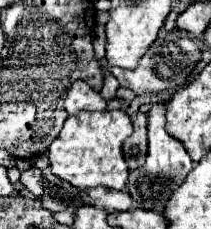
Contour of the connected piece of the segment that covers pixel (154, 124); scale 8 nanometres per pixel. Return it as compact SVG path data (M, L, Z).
M154 103L148 109L148 153L146 153L146 163L144 163L144 167L140 167L138 171L134 171L128 177L128 185L124 187L124 191L130 193L130 197L134 199L138 209L162 211L162 207L166 205L166 201L170 199L174 189L178 189L178 185L186 179L186 175L190 173L190 169L194 165L194 161L186 153L184 145L178 139L174 139L166 133L164 121L166 121L164 105Z

